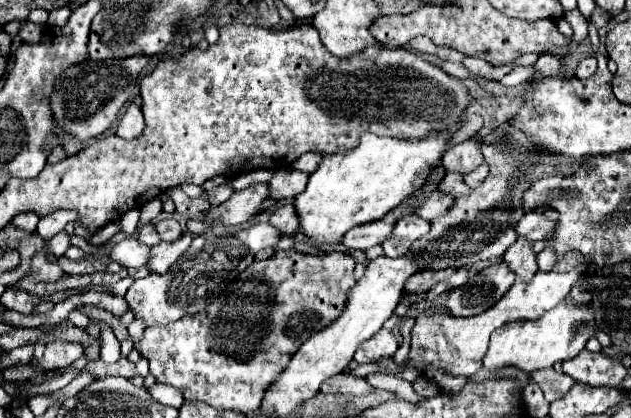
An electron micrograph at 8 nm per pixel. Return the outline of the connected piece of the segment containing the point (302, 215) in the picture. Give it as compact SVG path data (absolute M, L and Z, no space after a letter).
M435 131L423 141L365 133L355 149L325 155L317 171L309 177L307 189L295 197L301 233L317 243L341 243L349 229L381 219L387 211L411 195L419 183L423 183L417 173L427 173L431 163L441 161L447 141L449 137Z

